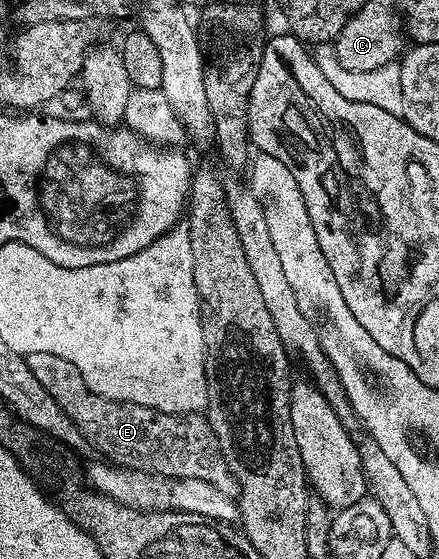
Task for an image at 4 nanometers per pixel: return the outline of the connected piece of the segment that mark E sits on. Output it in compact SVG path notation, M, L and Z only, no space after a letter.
M30 353L27 355L30 373L38 379L42 389L58 401L62 413L78 425L85 440L101 451L105 460L132 471L146 471L149 475L165 475L167 479L197 479L214 485L226 497L239 500L238 477L226 465L220 452L214 429L200 413L173 413L168 409L123 403L107 399L91 391L82 381L82 373L74 369L70 361L54 357L54 353Z

